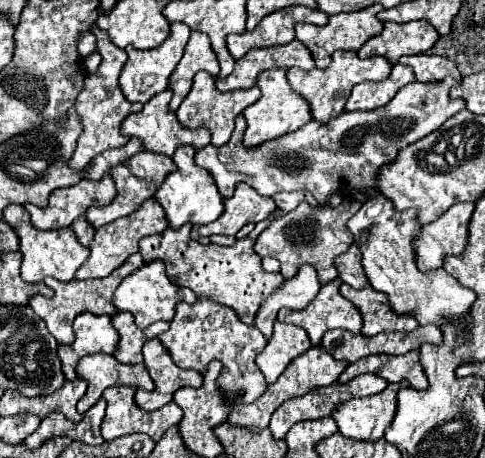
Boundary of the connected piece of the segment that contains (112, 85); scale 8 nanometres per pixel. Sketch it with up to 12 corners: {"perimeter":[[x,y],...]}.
{"perimeter":[[95,24],[101,64],[75,106],[81,136],[69,160],[83,170],[105,150],[125,146],[119,126],[143,106],[119,90],[125,50]]}

